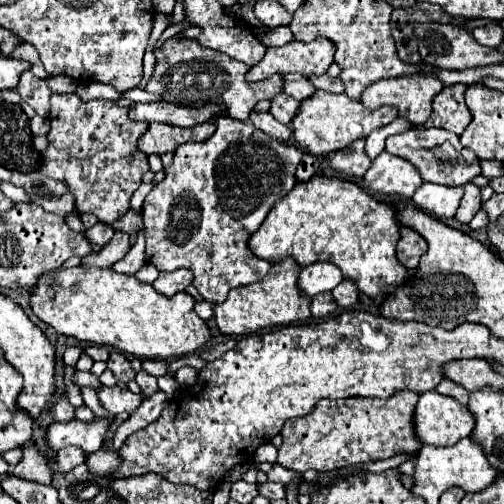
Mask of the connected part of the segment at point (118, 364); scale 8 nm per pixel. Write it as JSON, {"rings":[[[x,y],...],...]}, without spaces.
{"rings":[[[116,351],[110,353],[108,369],[110,369],[110,371],[114,373],[114,377],[116,377],[118,381],[122,381],[122,383],[132,381],[134,375],[136,375],[134,369],[132,369],[132,365],[130,365],[130,361],[128,361],[128,357],[122,355],[122,353],[116,353]]]}

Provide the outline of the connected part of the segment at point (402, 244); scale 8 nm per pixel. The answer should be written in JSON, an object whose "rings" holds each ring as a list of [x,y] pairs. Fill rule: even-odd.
{"rings":[[[402,227],[402,237],[398,241],[398,247],[396,247],[396,255],[398,255],[398,261],[408,267],[408,269],[414,269],[418,267],[420,263],[420,257],[426,253],[426,243],[424,239],[410,227]]]}

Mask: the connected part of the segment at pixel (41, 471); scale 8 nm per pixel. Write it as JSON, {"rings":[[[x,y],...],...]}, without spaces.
{"rings":[[[32,445],[24,447],[24,457],[14,467],[14,475],[18,479],[36,481],[36,483],[42,483],[42,485],[50,485],[52,483],[52,471],[48,467],[46,457],[40,455]]]}

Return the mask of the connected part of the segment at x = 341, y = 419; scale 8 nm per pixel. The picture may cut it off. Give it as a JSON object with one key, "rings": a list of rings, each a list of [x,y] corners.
{"rings":[[[396,391],[390,399],[374,397],[348,397],[348,399],[320,399],[312,413],[296,419],[288,419],[280,431],[282,447],[278,461],[286,469],[304,473],[306,469],[332,471],[356,463],[370,463],[396,455],[398,451],[418,453],[422,447],[416,435],[412,435],[412,407],[418,393]]]}

